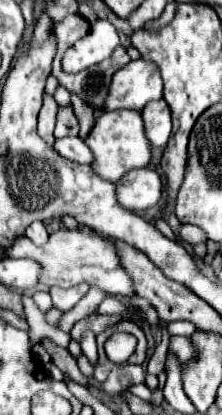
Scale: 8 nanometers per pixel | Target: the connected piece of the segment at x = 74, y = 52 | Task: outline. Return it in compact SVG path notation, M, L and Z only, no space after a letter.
M95 21L91 23L89 35L79 39L65 51L63 69L67 73L79 73L91 65L97 65L113 53L113 47L117 47L117 43L119 35L115 25L109 21Z

